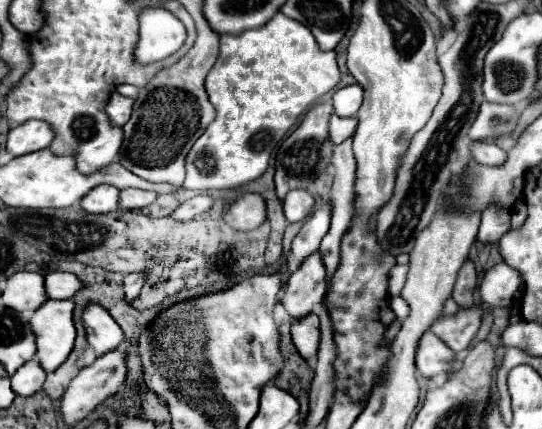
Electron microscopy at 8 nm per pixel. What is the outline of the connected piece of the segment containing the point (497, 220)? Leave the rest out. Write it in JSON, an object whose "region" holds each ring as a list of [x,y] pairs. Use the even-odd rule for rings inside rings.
{"region":[[[486,210],[482,214],[482,224],[478,232],[478,240],[484,244],[498,242],[510,230],[510,212],[508,210]]]}

